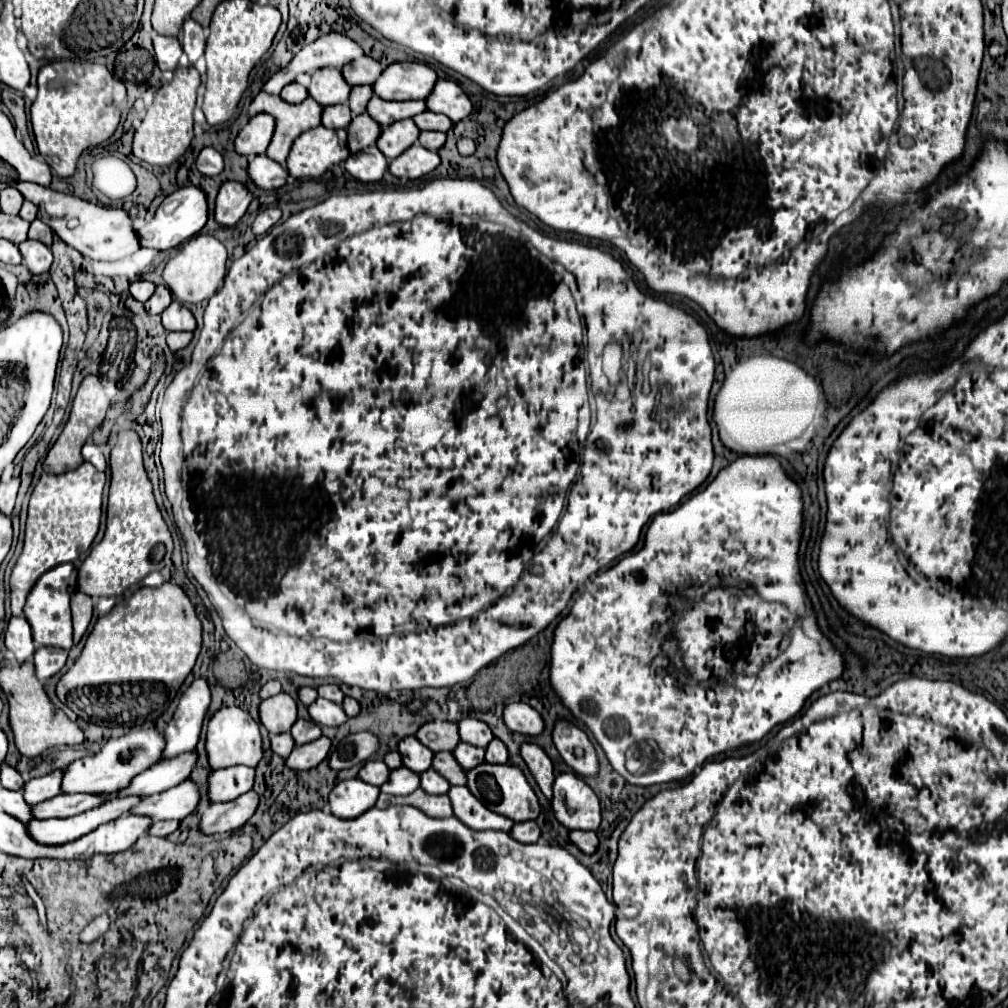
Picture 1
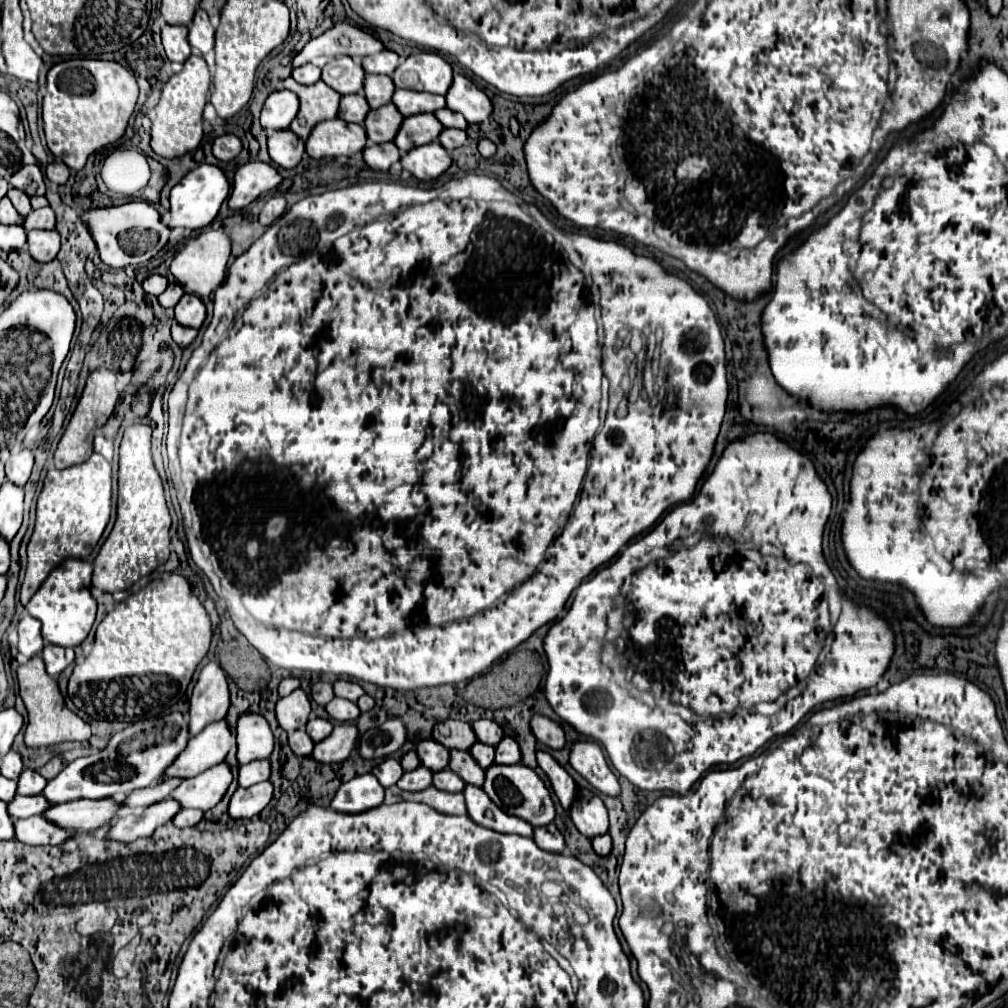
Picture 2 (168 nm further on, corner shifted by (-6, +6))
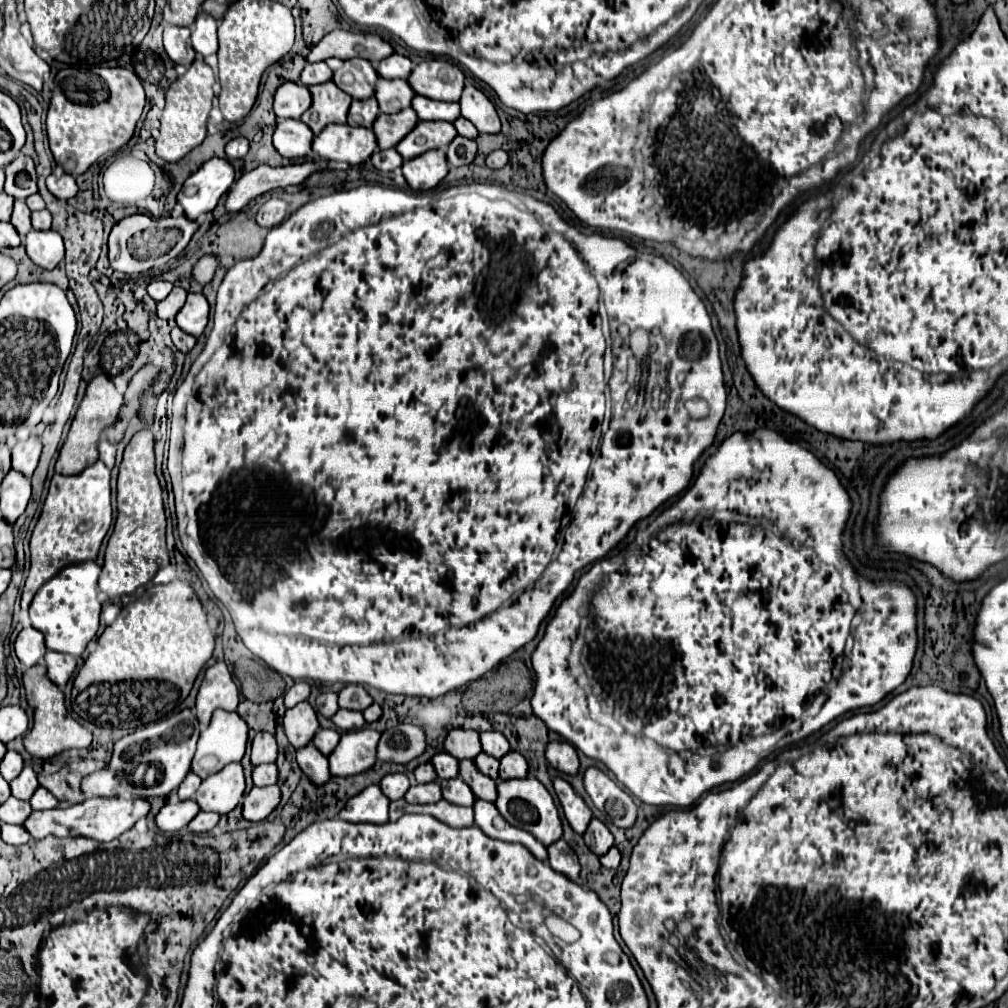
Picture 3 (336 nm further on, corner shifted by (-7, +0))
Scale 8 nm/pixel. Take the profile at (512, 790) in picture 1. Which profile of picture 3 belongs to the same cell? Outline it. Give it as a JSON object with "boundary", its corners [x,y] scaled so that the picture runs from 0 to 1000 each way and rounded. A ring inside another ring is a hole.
{"boundary":[[[531,771],[497,775],[493,785],[495,785],[495,793],[491,795],[491,801],[495,803],[495,807],[499,809],[499,813],[503,816],[507,816],[507,818],[511,818],[515,822],[525,824],[541,840],[551,836],[551,832],[559,830],[559,820],[557,820],[557,813],[553,811],[553,801],[549,797],[549,791]]]}

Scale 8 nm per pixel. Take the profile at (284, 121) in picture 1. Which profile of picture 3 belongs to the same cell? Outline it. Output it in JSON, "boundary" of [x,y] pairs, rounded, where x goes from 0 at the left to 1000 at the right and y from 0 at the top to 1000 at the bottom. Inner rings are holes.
{"boundary":[[[330,80],[311,84],[307,90],[311,94],[311,104],[299,118],[311,128],[313,134],[316,134],[320,126],[328,122],[344,122],[344,110],[350,100],[348,94],[338,90]]]}

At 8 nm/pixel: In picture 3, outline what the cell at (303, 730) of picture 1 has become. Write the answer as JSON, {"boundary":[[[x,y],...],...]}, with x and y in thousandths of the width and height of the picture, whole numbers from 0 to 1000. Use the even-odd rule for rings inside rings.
{"boundary":[[[316,723],[314,725],[314,729],[313,729],[313,733],[311,733],[311,737],[313,737],[313,741],[320,747],[320,749],[328,749],[328,745],[334,741],[334,737],[336,737],[336,727],[334,725],[330,725],[330,723]]]}

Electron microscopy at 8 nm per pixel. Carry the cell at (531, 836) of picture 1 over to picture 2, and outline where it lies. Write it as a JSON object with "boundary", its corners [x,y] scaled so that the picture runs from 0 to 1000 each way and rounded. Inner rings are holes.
{"boundary":[[[550,816],[538,818],[538,820],[530,822],[530,834],[534,836],[536,842],[550,844],[550,846],[558,846],[558,844],[560,844],[560,830],[558,830],[558,826],[552,822]]]}

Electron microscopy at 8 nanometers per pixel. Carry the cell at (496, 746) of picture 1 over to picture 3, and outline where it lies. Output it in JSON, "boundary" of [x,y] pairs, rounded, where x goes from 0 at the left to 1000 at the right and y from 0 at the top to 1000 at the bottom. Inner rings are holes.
{"boundary":[[[505,745],[499,753],[497,753],[497,763],[495,763],[495,773],[503,775],[503,773],[519,773],[523,771],[525,759],[519,753],[519,749]]]}

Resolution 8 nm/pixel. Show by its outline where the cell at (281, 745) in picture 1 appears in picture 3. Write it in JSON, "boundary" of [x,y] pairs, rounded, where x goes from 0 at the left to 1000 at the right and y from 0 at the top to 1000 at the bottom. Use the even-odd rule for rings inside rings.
{"boundary":[[[311,737],[295,745],[295,757],[311,779],[322,779],[330,771],[326,765],[324,751]]]}

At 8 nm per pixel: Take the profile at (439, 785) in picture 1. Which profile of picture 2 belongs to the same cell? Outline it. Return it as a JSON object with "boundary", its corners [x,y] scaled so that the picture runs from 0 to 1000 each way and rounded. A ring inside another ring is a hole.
{"boundary":[[[438,763],[438,765],[431,767],[429,779],[431,779],[433,783],[437,783],[437,785],[454,787],[454,785],[458,785],[458,783],[460,783],[460,779],[462,779],[462,777],[460,777],[454,769],[450,769],[446,763]]]}

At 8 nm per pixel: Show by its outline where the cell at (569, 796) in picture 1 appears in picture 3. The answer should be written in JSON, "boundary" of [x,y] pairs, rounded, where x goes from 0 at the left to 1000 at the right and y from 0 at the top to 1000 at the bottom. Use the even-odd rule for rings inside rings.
{"boundary":[[[588,813],[588,814],[584,816],[584,820],[582,820],[578,832],[580,832],[582,840],[584,840],[590,848],[594,848],[594,850],[600,848],[600,846],[608,840],[608,828],[604,826],[602,818],[600,818],[598,814],[594,814],[594,813]]]}

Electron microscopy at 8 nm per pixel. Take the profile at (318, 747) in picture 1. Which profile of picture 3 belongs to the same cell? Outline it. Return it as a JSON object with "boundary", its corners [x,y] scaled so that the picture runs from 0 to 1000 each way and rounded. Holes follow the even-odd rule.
{"boundary":[[[356,723],[338,729],[336,739],[326,749],[328,767],[334,771],[348,771],[366,765],[374,755],[376,725]]]}

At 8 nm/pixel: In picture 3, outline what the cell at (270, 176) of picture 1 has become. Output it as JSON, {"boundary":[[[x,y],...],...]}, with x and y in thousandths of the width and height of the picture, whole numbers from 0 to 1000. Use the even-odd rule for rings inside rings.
{"boundary":[[[279,118],[271,132],[271,144],[285,158],[305,156],[309,150],[311,130],[299,118]]]}

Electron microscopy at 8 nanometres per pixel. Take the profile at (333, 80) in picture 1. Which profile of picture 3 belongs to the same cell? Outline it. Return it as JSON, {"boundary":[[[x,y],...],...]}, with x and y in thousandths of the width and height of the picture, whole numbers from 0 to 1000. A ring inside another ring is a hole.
{"boundary":[[[344,59],[338,68],[330,72],[330,80],[336,88],[346,92],[350,98],[366,98],[372,92],[376,74],[364,59]]]}

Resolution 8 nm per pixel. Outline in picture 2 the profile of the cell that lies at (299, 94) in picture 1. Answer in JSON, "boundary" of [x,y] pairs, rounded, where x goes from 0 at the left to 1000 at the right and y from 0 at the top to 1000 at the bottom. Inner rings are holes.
{"boundary":[[[300,64],[296,68],[290,70],[290,78],[296,80],[298,84],[312,84],[313,80],[317,80],[317,68],[312,64]]]}

